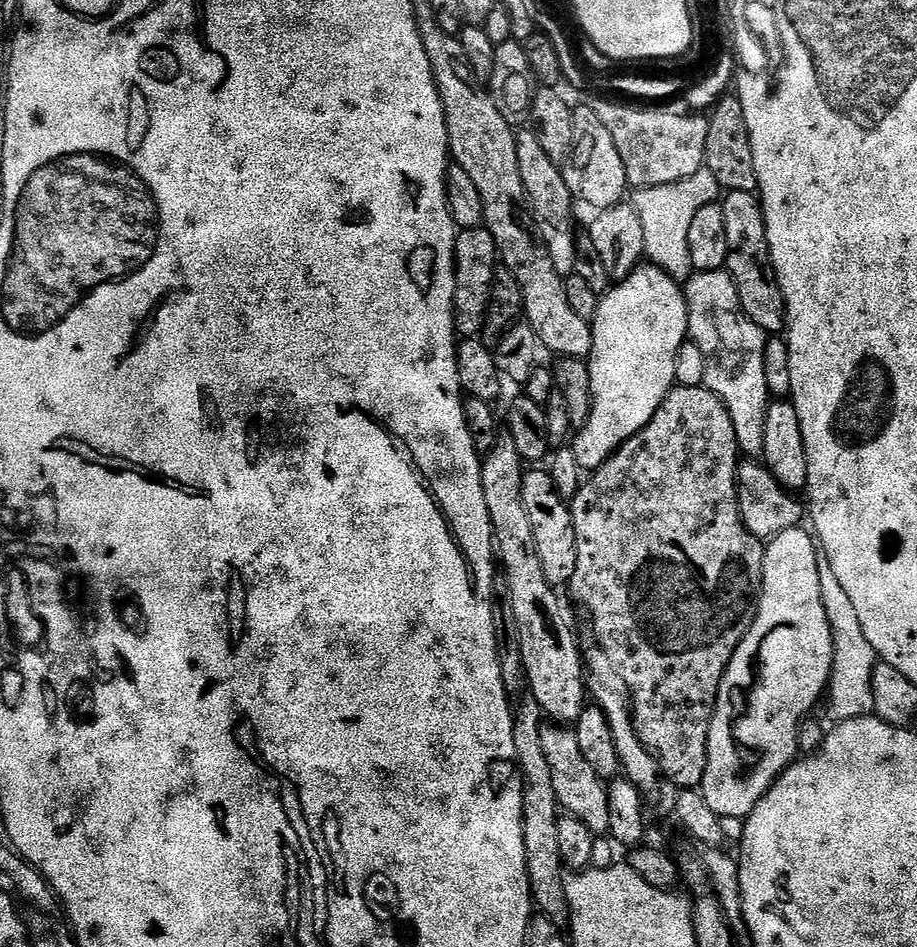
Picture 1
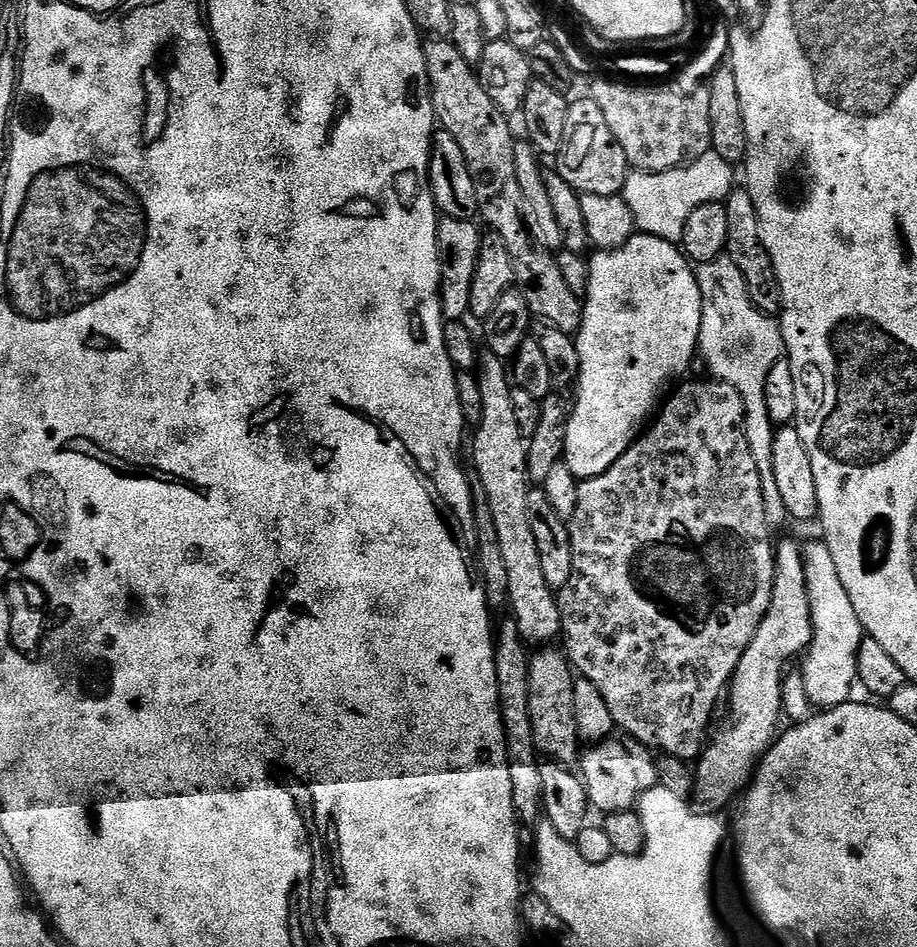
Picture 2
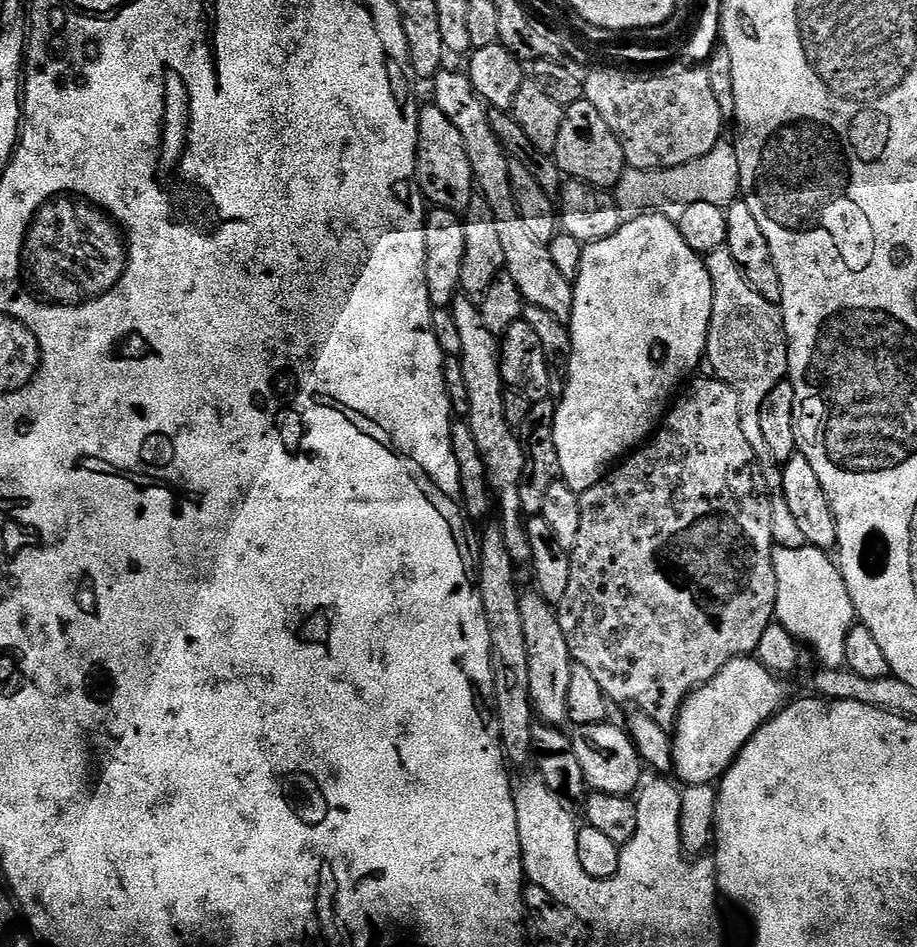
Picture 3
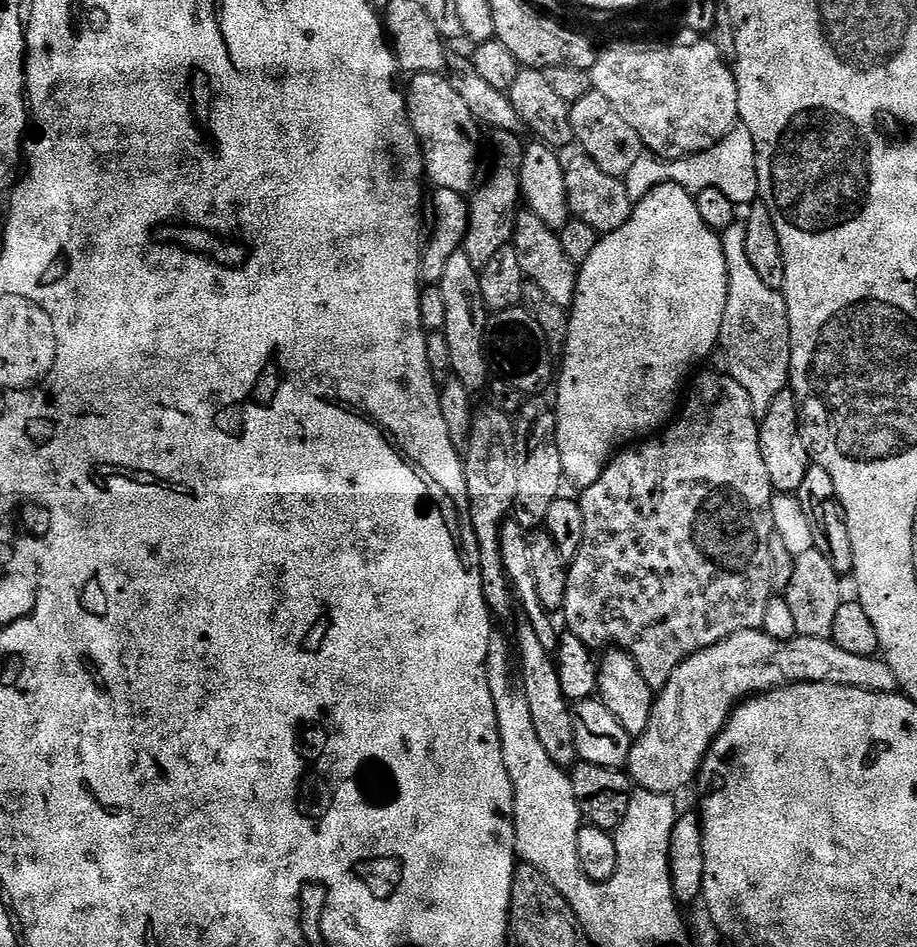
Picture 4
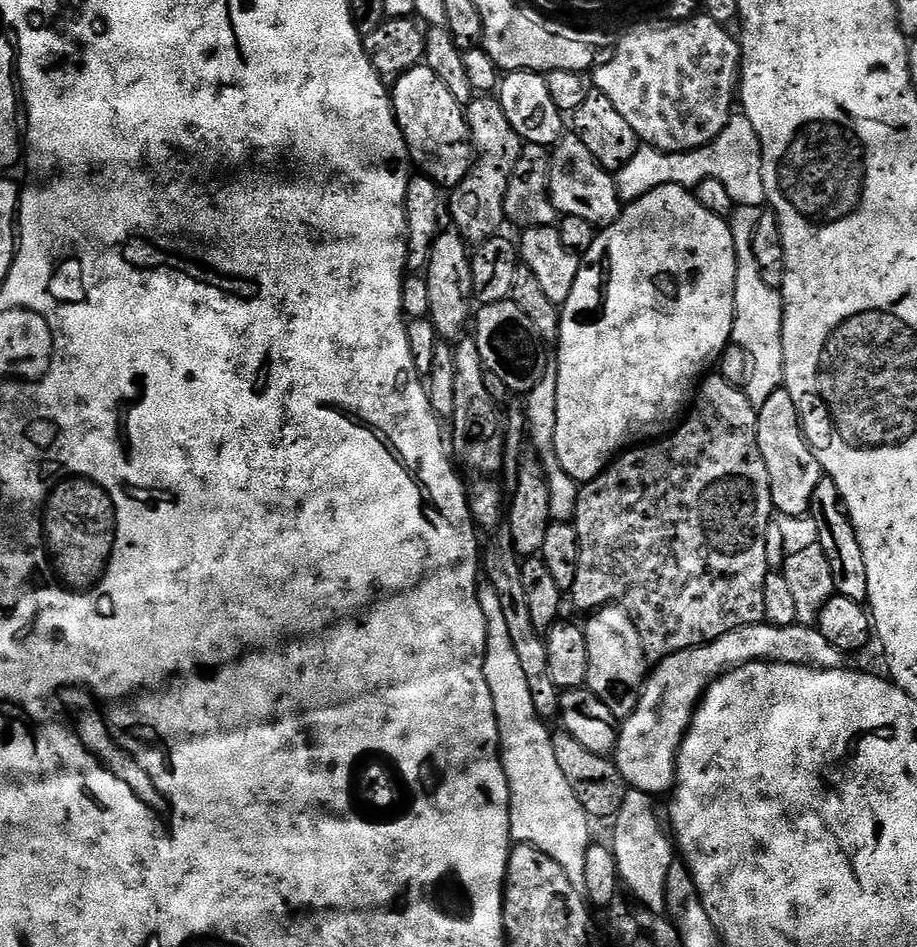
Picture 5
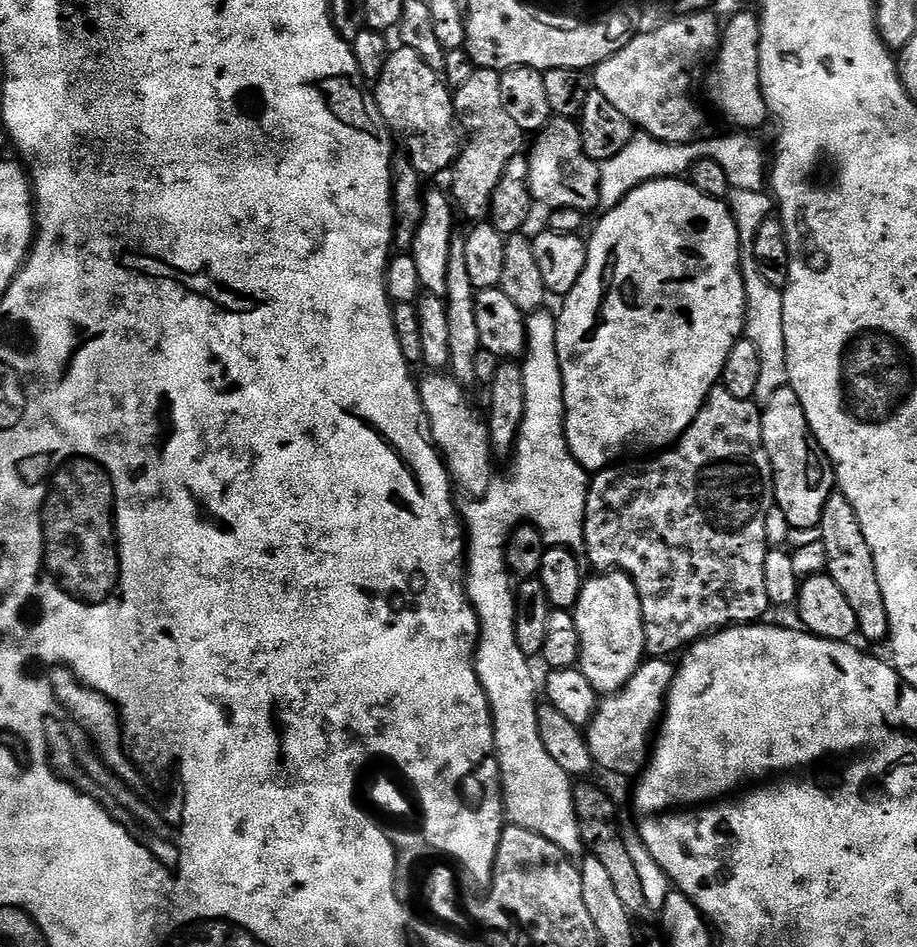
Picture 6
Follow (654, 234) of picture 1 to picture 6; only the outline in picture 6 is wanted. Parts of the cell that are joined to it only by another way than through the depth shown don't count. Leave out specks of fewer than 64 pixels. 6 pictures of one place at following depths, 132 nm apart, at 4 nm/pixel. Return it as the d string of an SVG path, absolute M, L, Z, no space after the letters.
M736 134L740 136L724 136L721 140L704 140L690 144L667 144L655 140L652 136L633 135L632 141L622 150L622 154L614 154L614 158L600 164L600 208L607 210L618 206L626 194L630 194L638 186L651 180L680 178L699 160L713 160L726 170L726 178L733 188L761 191L766 184L766 160L760 144L752 134Z

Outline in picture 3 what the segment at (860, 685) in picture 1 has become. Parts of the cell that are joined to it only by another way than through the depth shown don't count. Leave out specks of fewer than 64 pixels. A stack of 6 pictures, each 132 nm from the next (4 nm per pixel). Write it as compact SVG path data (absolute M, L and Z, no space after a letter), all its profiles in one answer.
M811 546L798 549L773 547L772 569L776 579L774 620L801 645L809 644L823 667L838 668L844 664L846 634L857 623L858 617L839 563L828 556L831 555L825 549Z

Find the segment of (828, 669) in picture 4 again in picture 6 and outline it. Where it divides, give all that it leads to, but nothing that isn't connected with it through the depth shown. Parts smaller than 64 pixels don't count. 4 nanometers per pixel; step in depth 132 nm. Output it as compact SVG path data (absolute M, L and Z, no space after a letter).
M664 658L645 659L634 678L630 678L620 692L605 695L597 703L594 718L586 725L588 749L597 769L605 768L608 772L632 777L644 771L650 759L650 745L663 717L672 685L674 668L668 663Z

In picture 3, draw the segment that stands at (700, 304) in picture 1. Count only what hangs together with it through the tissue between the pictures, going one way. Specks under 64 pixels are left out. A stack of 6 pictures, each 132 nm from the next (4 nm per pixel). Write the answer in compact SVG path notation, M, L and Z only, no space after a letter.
M722 247L704 257L704 265L710 274L710 286L714 290L712 313L708 327L708 350L706 364L713 368L715 379L729 384L738 394L742 434L754 450L760 469L764 471L768 496L771 499L771 536L779 548L798 549L806 546L805 535L798 527L790 506L786 503L782 490L782 468L772 459L770 446L762 438L762 426L758 423L758 414L766 394L780 384L788 374L788 339L784 333L784 313L777 305L771 304L742 274L734 254L728 247Z

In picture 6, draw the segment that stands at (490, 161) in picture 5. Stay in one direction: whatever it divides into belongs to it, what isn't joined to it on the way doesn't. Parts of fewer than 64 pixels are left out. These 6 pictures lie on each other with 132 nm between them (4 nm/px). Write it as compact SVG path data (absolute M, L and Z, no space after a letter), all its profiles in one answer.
M477 68L470 79L455 89L452 104L456 108L456 118L461 129L468 131L468 145L463 145L451 169L452 188L450 199L455 211L460 212L468 222L484 222L489 219L492 210L494 190L510 166L510 158L521 155L520 143L526 140L526 133L520 129L518 122L510 118L510 113L502 103L502 82L500 73L485 68Z

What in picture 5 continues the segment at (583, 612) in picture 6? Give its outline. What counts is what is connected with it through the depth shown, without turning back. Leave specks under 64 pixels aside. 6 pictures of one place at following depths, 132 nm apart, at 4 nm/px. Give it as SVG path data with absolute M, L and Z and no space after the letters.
M609 606L607 608L597 608L595 612L587 617L588 621L583 621L582 627L586 634L586 647L590 654L590 670L588 671L588 683L586 687L602 702L606 702L610 714L614 714L617 721L623 722L628 719L640 701L640 690L644 686L646 679L646 661L642 650L642 638L638 638L638 630L630 618L630 614L625 608Z

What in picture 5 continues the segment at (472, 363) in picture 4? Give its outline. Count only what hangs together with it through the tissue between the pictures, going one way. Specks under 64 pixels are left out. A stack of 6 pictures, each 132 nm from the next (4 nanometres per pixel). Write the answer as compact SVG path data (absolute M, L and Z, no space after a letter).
M448 226L440 231L426 269L426 279L430 286L430 310L428 319L434 322L436 332L445 341L452 342L465 335L464 327L469 327L474 316L472 298L472 262L469 245L456 233L455 228Z

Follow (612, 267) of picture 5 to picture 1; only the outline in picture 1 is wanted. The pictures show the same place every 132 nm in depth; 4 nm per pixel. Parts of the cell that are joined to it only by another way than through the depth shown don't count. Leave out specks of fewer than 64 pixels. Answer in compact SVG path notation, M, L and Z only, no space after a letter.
M651 262L641 263L626 279L609 287L600 296L596 316L590 323L592 355L588 360L588 369L592 386L592 409L587 422L575 433L576 441L571 445L584 470L602 467L631 436L638 434L638 430L642 430L642 426L654 418L658 406L662 406L676 384L674 358L678 358L678 350L689 339L688 303L681 281Z

